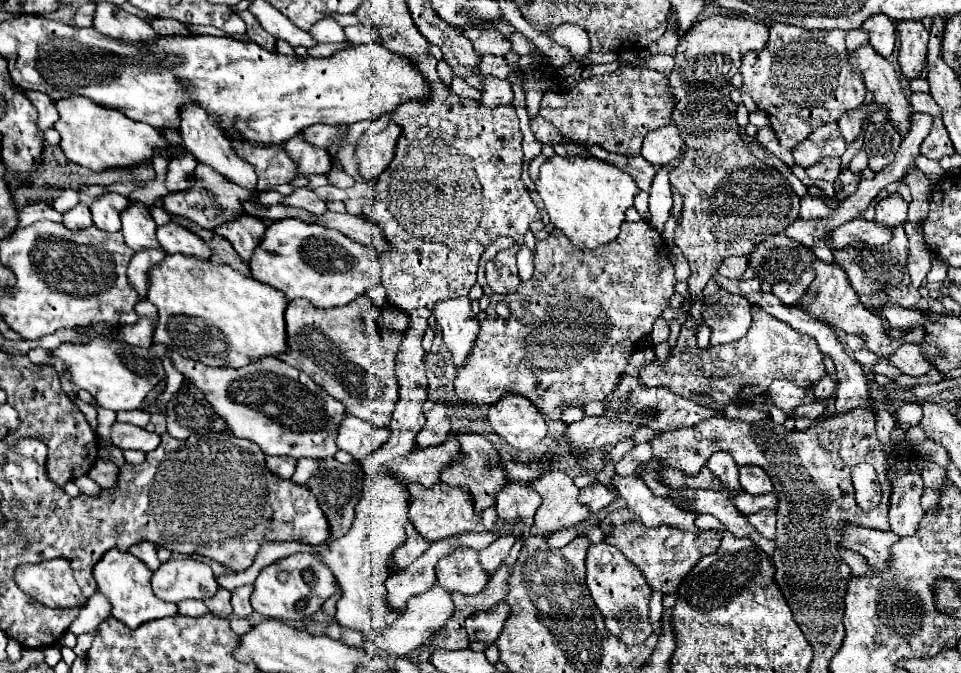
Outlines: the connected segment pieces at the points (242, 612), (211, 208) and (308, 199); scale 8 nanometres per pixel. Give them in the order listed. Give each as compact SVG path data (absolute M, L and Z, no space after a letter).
M240 586L240 588L232 590L232 608L234 608L236 616L246 618L246 616L250 616L254 612L252 606L250 606L252 590L254 590L252 586Z
M200 162L196 166L194 174L198 178L198 184L188 188L188 192L168 192L162 198L162 208L168 214L188 218L188 220L192 220L204 228L210 228L210 230L214 230L218 224L224 224L228 220L234 220L234 218L244 214L240 202L248 200L252 196L246 188L240 188L238 184L224 180L224 176L220 176L218 172L212 172L212 168L208 168L206 164L200 164Z
M296 188L290 196L286 196L284 204L304 208L304 210L316 214L316 216L320 216L320 214L324 214L328 210L326 202L322 198L318 198L312 188Z

